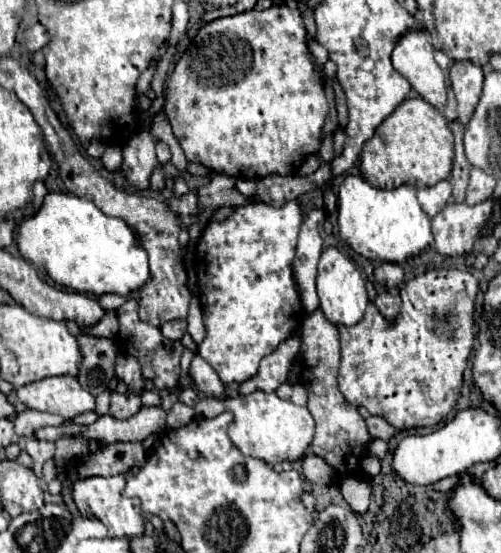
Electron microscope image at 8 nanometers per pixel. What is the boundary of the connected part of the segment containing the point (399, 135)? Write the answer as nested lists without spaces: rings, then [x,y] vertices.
[[[423,98],[405,100],[379,128],[375,136],[367,140],[365,152],[361,152],[361,174],[375,188],[399,188],[403,184],[413,188],[425,188],[447,180],[453,168],[453,130],[445,116]]]

